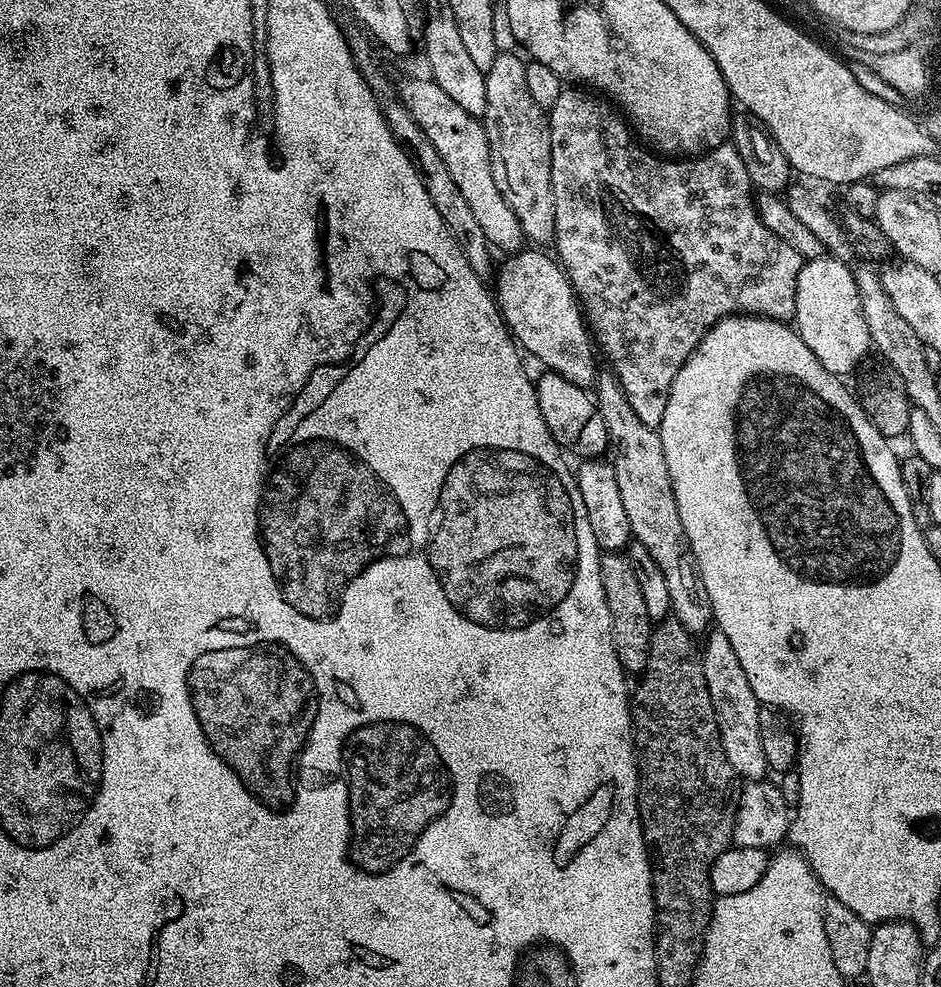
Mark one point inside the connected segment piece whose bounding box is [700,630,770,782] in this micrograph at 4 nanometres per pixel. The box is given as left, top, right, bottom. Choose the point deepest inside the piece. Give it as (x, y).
(737, 709)

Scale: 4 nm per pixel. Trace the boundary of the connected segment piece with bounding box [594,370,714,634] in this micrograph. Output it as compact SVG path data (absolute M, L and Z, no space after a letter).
M604 370L596 377L594 399L598 410L602 414L602 422L606 422L606 434L609 445L614 449L610 462L618 478L618 491L630 518L630 530L633 540L642 542L646 550L650 550L650 558L658 562L662 574L666 574L666 586L670 589L670 602L672 603L671 615L693 634L707 633L713 627L712 603L704 589L704 583L696 571L696 559L692 553L690 542L686 538L686 530L682 526L682 518L678 514L678 502L674 498L674 486L670 482L670 466L666 466L666 450L662 450L662 438L657 429L646 426L638 414L634 414L630 401L627 400L618 378L611 371Z

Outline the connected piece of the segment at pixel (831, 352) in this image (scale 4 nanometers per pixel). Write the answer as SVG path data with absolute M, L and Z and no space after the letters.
M829 254L805 260L798 274L794 327L802 342L810 346L814 358L818 358L830 374L848 378L863 362L864 355L872 348L872 339L870 330L866 330L866 318L862 318L856 273L849 265Z

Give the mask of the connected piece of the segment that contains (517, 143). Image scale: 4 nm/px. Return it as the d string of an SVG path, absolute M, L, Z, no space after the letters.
M497 51L494 63L484 73L486 84L486 108L482 123L490 142L490 162L494 170L494 182L502 190L502 198L510 202L525 237L536 246L548 246L556 239L554 234L554 190L550 186L550 130L548 117L534 103L534 97L526 86L526 63L512 52Z

